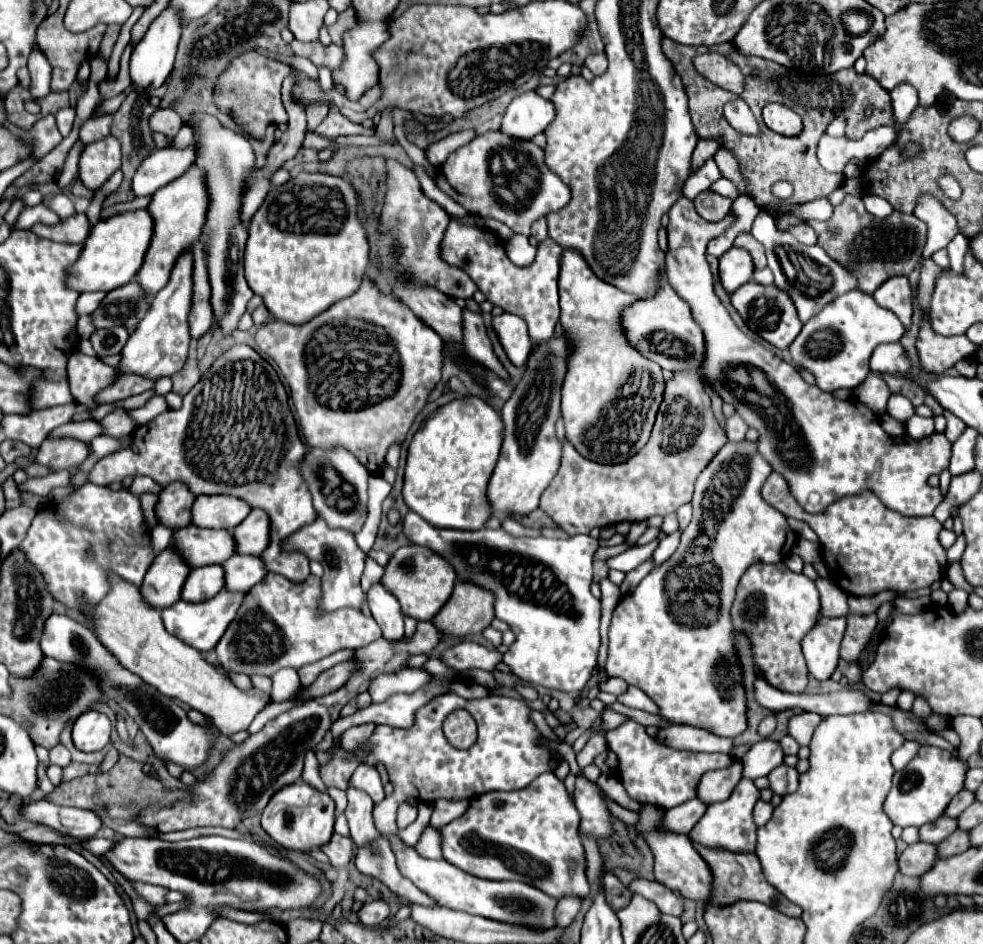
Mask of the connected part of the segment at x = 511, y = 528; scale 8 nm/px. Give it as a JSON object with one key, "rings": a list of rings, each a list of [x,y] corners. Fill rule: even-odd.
{"rings":[[[503,519],[503,529],[505,529],[507,533],[511,533],[513,537],[539,537],[539,535],[541,535],[539,529],[525,527],[525,525],[521,525],[519,521],[515,521],[515,519]]]}

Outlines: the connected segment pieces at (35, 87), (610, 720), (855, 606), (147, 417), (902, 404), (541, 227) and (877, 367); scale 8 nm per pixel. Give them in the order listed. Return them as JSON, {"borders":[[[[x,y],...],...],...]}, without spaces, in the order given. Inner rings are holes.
{"borders":[[[[35,45],[35,49],[29,55],[29,63],[27,69],[31,73],[31,95],[33,99],[41,99],[51,91],[51,65],[47,61],[47,57],[43,55],[43,51]]],[[[607,707],[605,711],[603,711],[603,715],[601,715],[602,719],[602,730],[603,731],[611,731],[611,729],[615,729],[615,727],[619,727],[621,723],[625,723],[627,719],[621,715],[621,713],[617,713],[617,711],[613,711],[611,707]]],[[[890,591],[881,592],[873,597],[857,597],[850,595],[848,605],[850,614],[869,614],[876,611],[883,603],[889,602],[893,598]]],[[[156,395],[143,407],[129,410],[128,414],[140,425],[144,425],[167,409],[168,405],[165,397]]],[[[893,395],[893,397],[889,399],[887,413],[889,413],[891,417],[895,417],[895,419],[901,419],[901,421],[905,423],[909,417],[915,415],[915,407],[913,407],[913,403],[911,403],[907,397],[903,397],[903,395]]],[[[541,217],[541,219],[537,219],[537,221],[533,223],[533,227],[531,227],[531,235],[535,237],[537,243],[541,243],[541,241],[547,239],[547,221],[545,221],[545,217]]],[[[887,343],[879,345],[871,355],[871,371],[891,373],[891,375],[905,375],[909,369],[909,361],[901,343]]]]}

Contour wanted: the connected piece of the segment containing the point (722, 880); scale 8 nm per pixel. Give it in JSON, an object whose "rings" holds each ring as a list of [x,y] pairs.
{"rings":[[[695,845],[695,849],[701,853],[701,857],[711,867],[711,873],[713,873],[713,903],[729,905],[729,903],[735,903],[735,901],[741,901],[741,899],[761,901],[765,905],[771,905],[771,907],[779,909],[781,913],[785,913],[789,917],[799,917],[799,907],[795,903],[787,901],[787,897],[783,897],[771,883],[767,883],[755,853],[727,853],[723,849],[707,849],[707,847],[701,847],[701,845]]]}

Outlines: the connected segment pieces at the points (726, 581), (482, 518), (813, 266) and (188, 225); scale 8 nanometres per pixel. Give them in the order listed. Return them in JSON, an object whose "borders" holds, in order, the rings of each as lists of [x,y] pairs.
{"borders":[[[[743,441],[743,443],[725,443],[719,453],[711,459],[711,463],[701,471],[695,483],[695,493],[693,493],[693,519],[689,527],[681,535],[681,545],[669,559],[669,565],[661,565],[661,571],[651,571],[633,593],[625,595],[619,605],[613,611],[611,627],[609,627],[609,659],[607,659],[607,673],[611,677],[621,677],[629,685],[635,685],[643,689],[661,709],[661,715],[667,717],[673,723],[683,723],[691,727],[701,727],[709,729],[711,733],[719,737],[737,737],[747,729],[747,695],[745,695],[745,685],[743,685],[743,669],[739,665],[737,657],[737,645],[735,645],[735,627],[731,625],[731,605],[735,601],[735,589],[741,579],[741,575],[747,571],[751,563],[779,563],[783,561],[783,555],[789,555],[791,547],[795,545],[797,535],[789,529],[785,515],[781,515],[775,507],[771,507],[763,497],[761,497],[761,487],[765,479],[771,473],[771,465],[757,453],[757,445]]],[[[463,397],[439,407],[413,435],[413,441],[409,445],[403,483],[403,499],[407,507],[419,513],[425,521],[431,521],[431,525],[435,527],[453,527],[453,529],[485,527],[485,521],[491,517],[487,483],[501,449],[501,431],[503,431],[501,417],[481,397]]],[[[761,211],[759,217],[755,217],[751,233],[757,241],[765,245],[769,269],[775,275],[775,285],[795,301],[795,309],[799,313],[801,323],[807,323],[813,315],[817,315],[827,303],[831,303],[839,295],[855,289],[857,281],[847,269],[833,261],[819,245],[805,247],[789,233],[779,233],[773,225],[773,217],[767,211]]],[[[189,169],[189,173],[183,173],[179,179],[171,181],[167,187],[161,187],[159,191],[155,191],[147,211],[151,213],[155,221],[155,237],[151,239],[147,257],[143,259],[143,269],[139,269],[135,279],[141,285],[143,293],[157,295],[159,289],[167,285],[175,259],[185,249],[189,249],[201,235],[203,223],[205,223],[205,211],[207,211],[207,189],[203,185],[203,173],[199,169]]]]}

